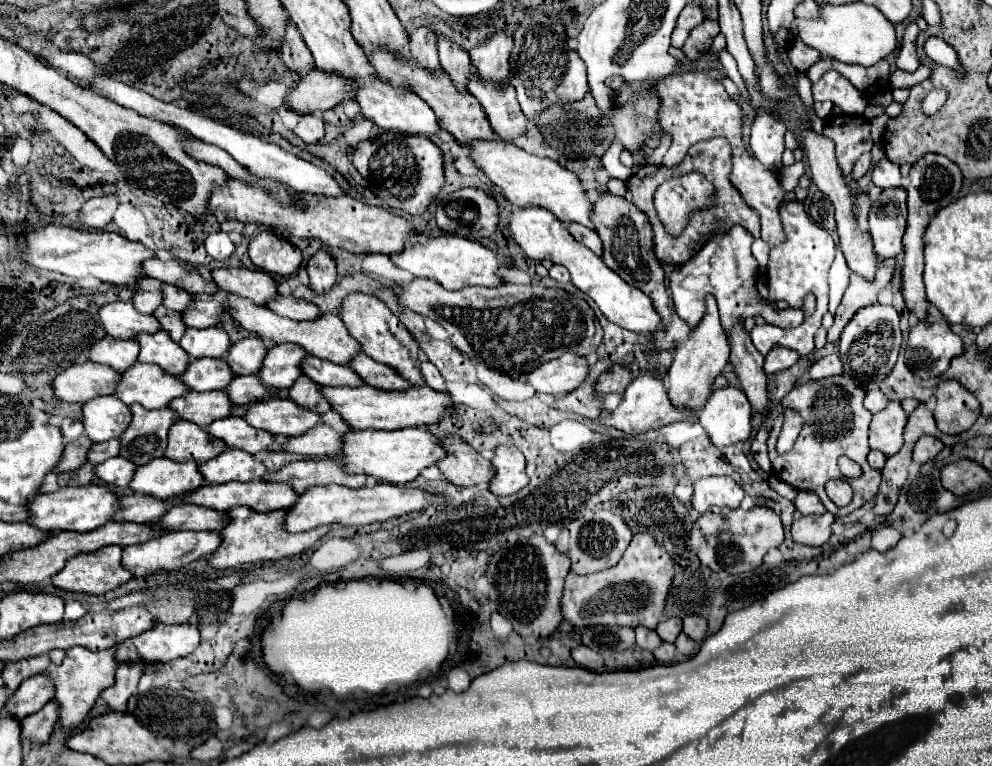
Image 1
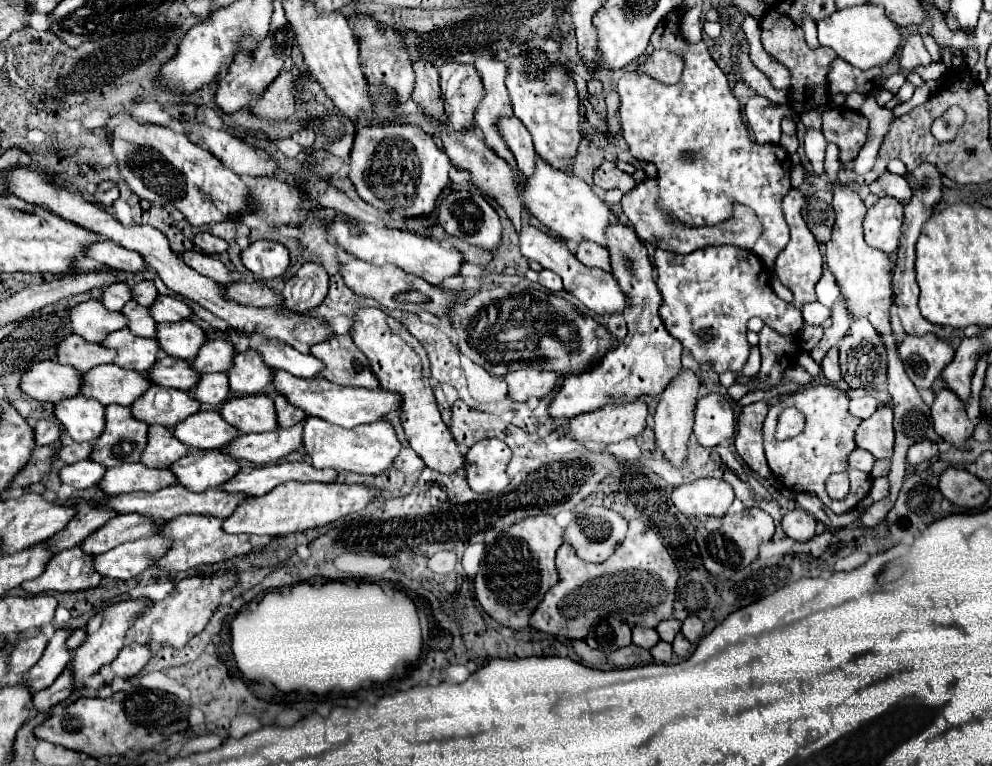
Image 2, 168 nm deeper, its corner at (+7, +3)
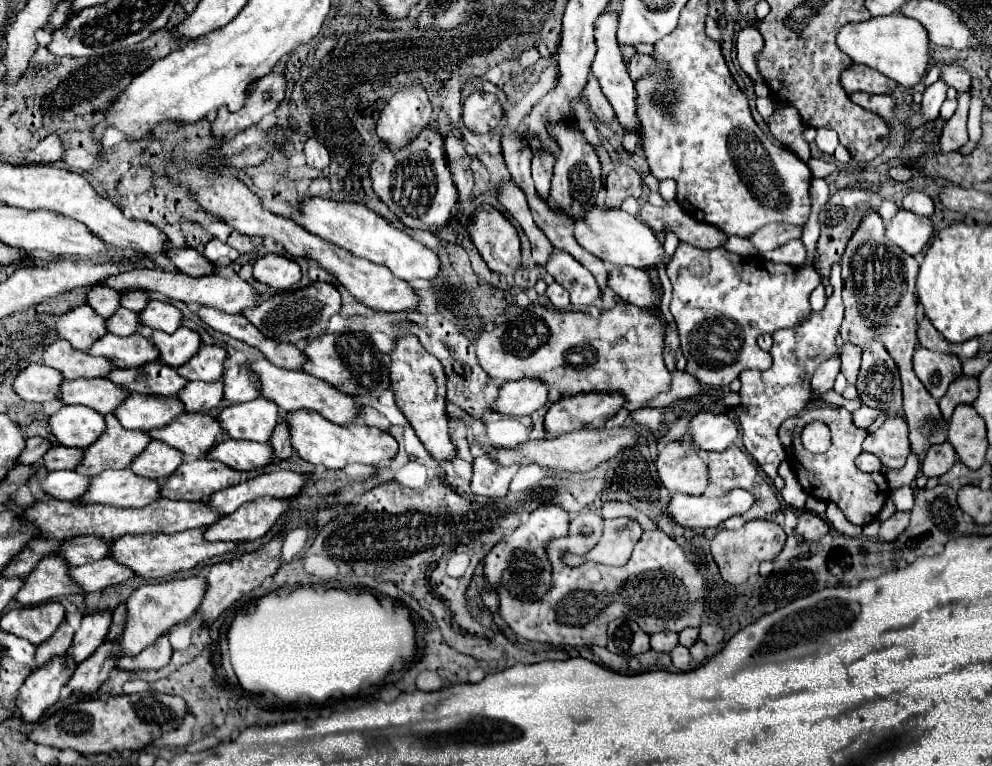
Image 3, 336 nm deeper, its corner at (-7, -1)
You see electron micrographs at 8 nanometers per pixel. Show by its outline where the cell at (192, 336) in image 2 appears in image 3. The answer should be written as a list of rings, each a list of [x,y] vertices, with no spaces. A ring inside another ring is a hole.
[[[183,326],[177,328],[173,334],[153,330],[149,340],[159,350],[159,362],[173,366],[173,368],[187,362],[201,346],[199,334],[189,328],[183,328]]]

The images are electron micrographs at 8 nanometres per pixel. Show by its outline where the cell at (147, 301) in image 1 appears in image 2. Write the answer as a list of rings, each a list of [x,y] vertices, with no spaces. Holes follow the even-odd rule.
[[[117,282],[117,284],[111,284],[107,290],[103,290],[101,294],[101,302],[105,304],[105,308],[109,310],[121,310],[129,300],[133,300],[133,292],[131,292],[131,286],[123,284],[123,282]]]

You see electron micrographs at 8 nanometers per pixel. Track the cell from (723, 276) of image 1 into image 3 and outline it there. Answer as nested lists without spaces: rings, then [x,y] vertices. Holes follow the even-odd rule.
[[[685,242],[677,246],[673,262],[667,266],[667,276],[673,284],[671,314],[681,338],[681,352],[687,360],[685,372],[707,386],[729,386],[747,368],[767,370],[771,366],[771,356],[759,348],[759,334],[799,324],[799,318],[811,312],[809,294],[821,284],[819,274],[809,264],[775,264],[761,256],[739,256],[725,248],[703,250]]]

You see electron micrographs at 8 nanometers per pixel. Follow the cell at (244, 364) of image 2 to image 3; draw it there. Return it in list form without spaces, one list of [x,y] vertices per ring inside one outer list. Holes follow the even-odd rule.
[[[243,366],[225,368],[221,382],[223,382],[223,398],[227,398],[231,404],[249,402],[259,396],[259,392],[251,388],[251,376],[247,376],[247,368]]]

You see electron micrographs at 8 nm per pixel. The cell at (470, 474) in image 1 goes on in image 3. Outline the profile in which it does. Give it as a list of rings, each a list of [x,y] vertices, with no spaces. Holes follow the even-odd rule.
[[[401,336],[397,340],[397,348],[391,354],[391,380],[399,410],[405,414],[429,454],[435,460],[455,458],[457,452],[447,434],[449,418],[445,416],[445,372],[439,360],[427,354],[427,350],[417,342],[415,336]]]

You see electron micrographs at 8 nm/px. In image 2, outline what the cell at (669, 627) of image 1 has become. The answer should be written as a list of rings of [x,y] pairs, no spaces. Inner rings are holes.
[[[671,618],[671,620],[663,620],[663,622],[659,622],[659,626],[657,626],[655,630],[657,630],[657,634],[659,634],[661,640],[665,640],[665,642],[673,642],[675,634],[681,630],[681,622],[675,620],[675,618]]]

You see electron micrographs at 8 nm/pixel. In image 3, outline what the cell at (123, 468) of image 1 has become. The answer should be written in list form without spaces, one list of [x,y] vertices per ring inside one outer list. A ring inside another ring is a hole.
[[[61,470],[61,472],[49,472],[45,480],[41,480],[41,490],[57,500],[77,500],[87,490],[87,476],[79,476],[75,470]]]

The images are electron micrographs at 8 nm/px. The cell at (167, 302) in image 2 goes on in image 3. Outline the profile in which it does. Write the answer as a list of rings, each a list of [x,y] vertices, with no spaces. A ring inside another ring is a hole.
[[[149,300],[147,306],[139,312],[139,324],[153,328],[153,330],[163,330],[167,334],[175,332],[175,328],[181,326],[183,314],[175,306],[159,300]]]

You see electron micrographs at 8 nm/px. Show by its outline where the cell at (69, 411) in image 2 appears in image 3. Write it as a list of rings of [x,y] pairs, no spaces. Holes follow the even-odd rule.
[[[63,406],[47,422],[51,436],[67,448],[87,448],[103,434],[103,416],[83,406]]]

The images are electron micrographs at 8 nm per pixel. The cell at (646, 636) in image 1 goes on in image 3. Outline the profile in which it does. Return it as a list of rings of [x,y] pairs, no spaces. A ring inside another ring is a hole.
[[[657,632],[651,636],[651,648],[657,652],[671,652],[679,644],[679,636],[675,632]]]

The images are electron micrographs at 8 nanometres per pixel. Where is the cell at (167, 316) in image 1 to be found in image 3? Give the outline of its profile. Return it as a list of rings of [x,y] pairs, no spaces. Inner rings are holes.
[[[119,308],[111,318],[105,320],[105,328],[107,332],[117,334],[117,336],[129,336],[129,334],[135,334],[141,326],[137,322],[137,312]]]

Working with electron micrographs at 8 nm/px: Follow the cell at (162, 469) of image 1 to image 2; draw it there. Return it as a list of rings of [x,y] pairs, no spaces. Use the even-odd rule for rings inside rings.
[[[137,462],[137,464],[121,464],[121,468],[109,468],[99,488],[105,494],[119,496],[135,490],[157,492],[171,484],[177,484],[177,476],[169,468],[149,468]]]

